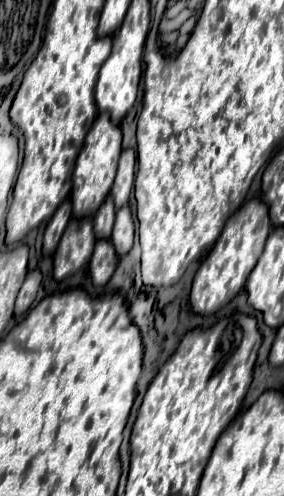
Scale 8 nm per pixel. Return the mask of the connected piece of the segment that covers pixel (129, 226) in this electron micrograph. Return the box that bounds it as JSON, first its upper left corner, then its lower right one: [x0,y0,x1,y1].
[111,206,135,256]

